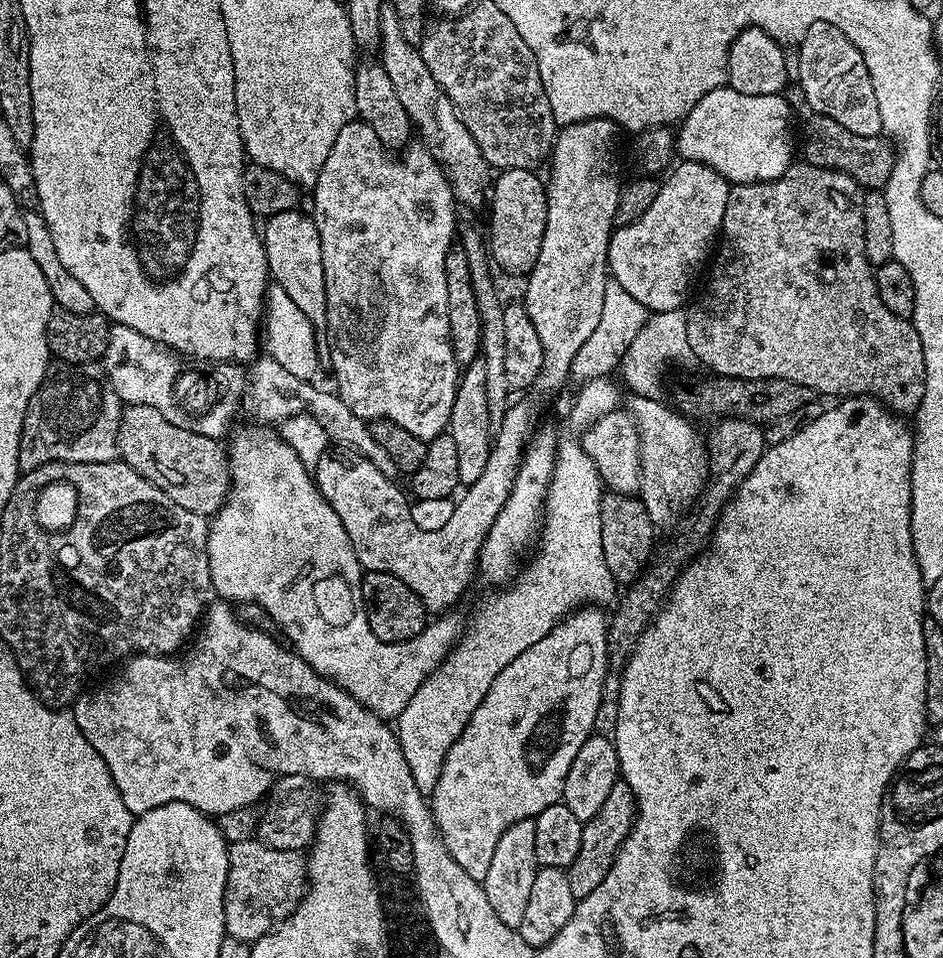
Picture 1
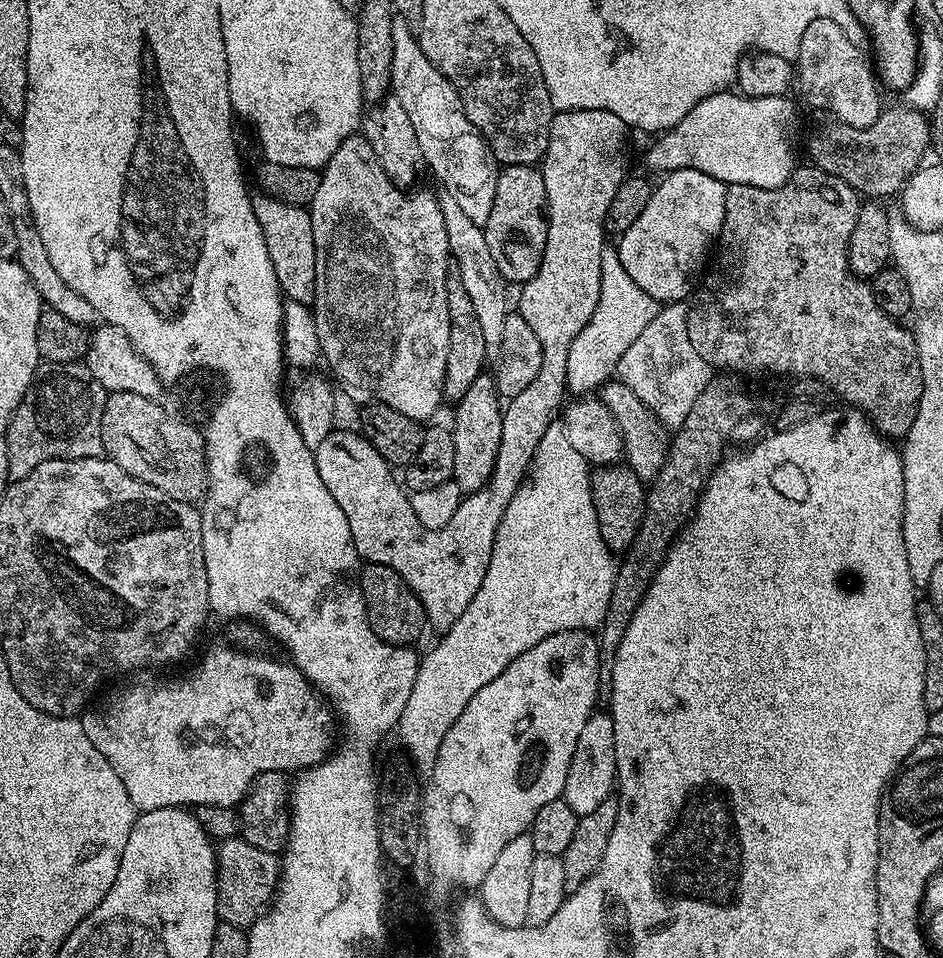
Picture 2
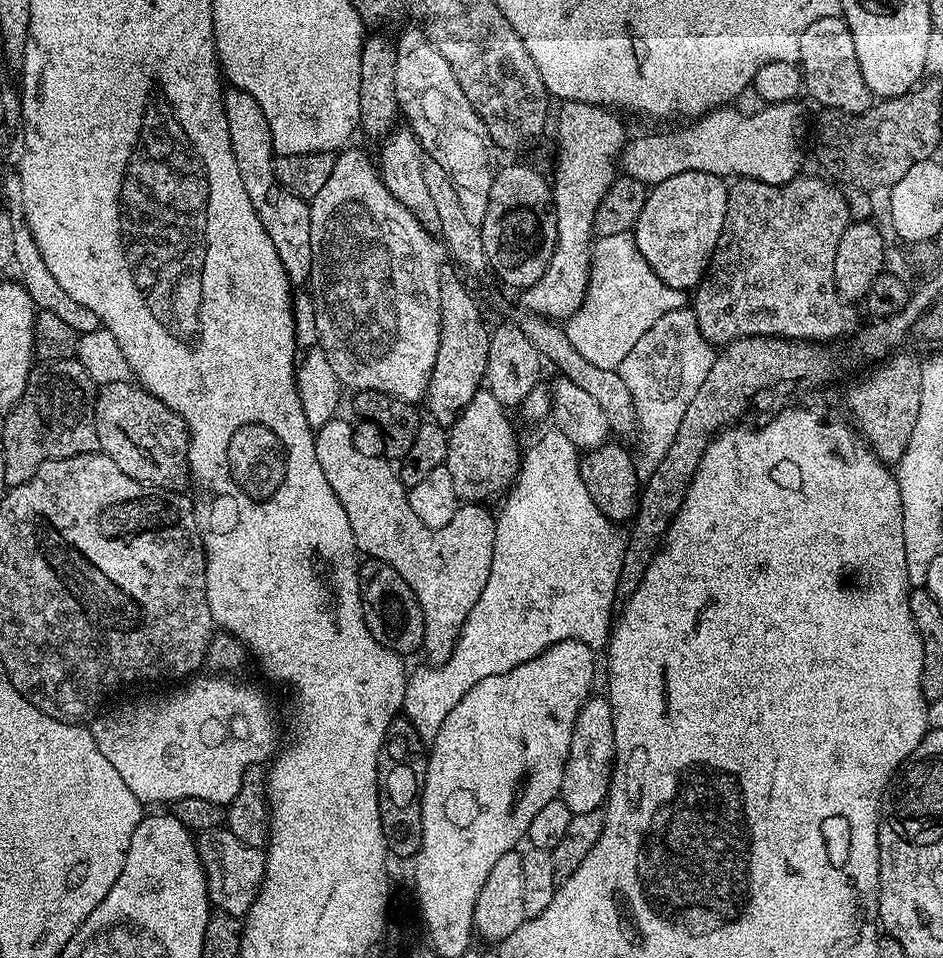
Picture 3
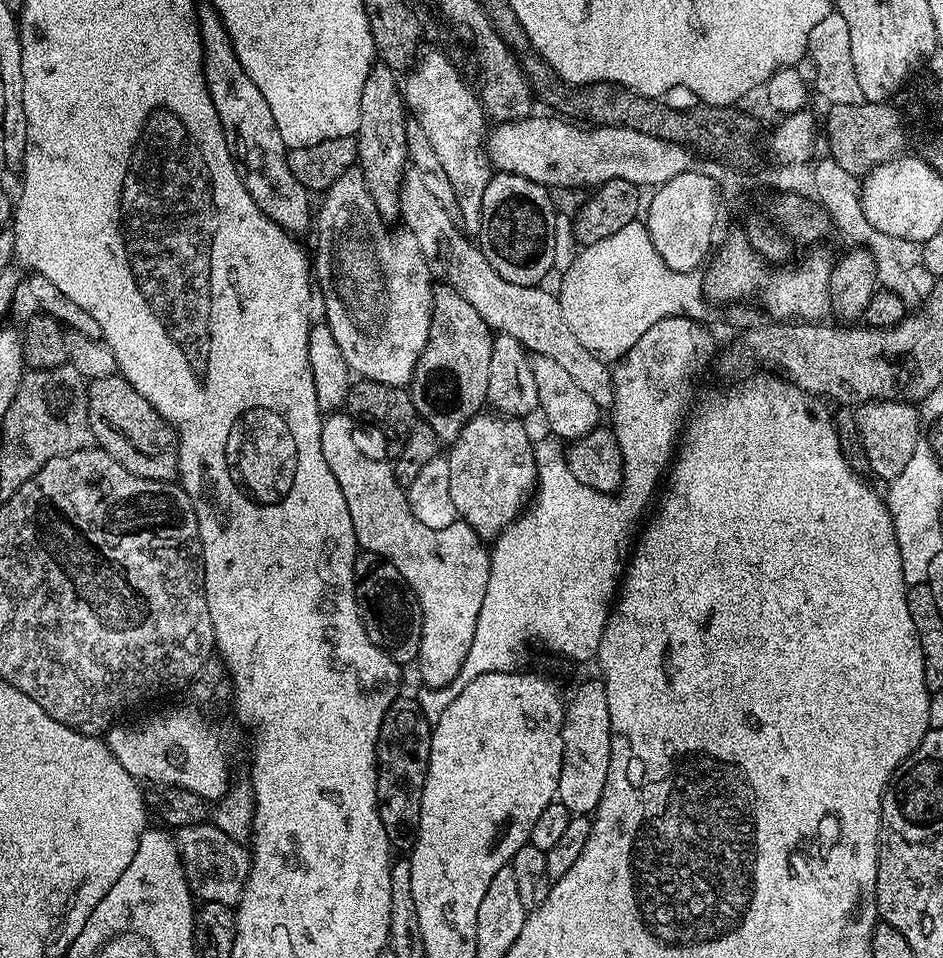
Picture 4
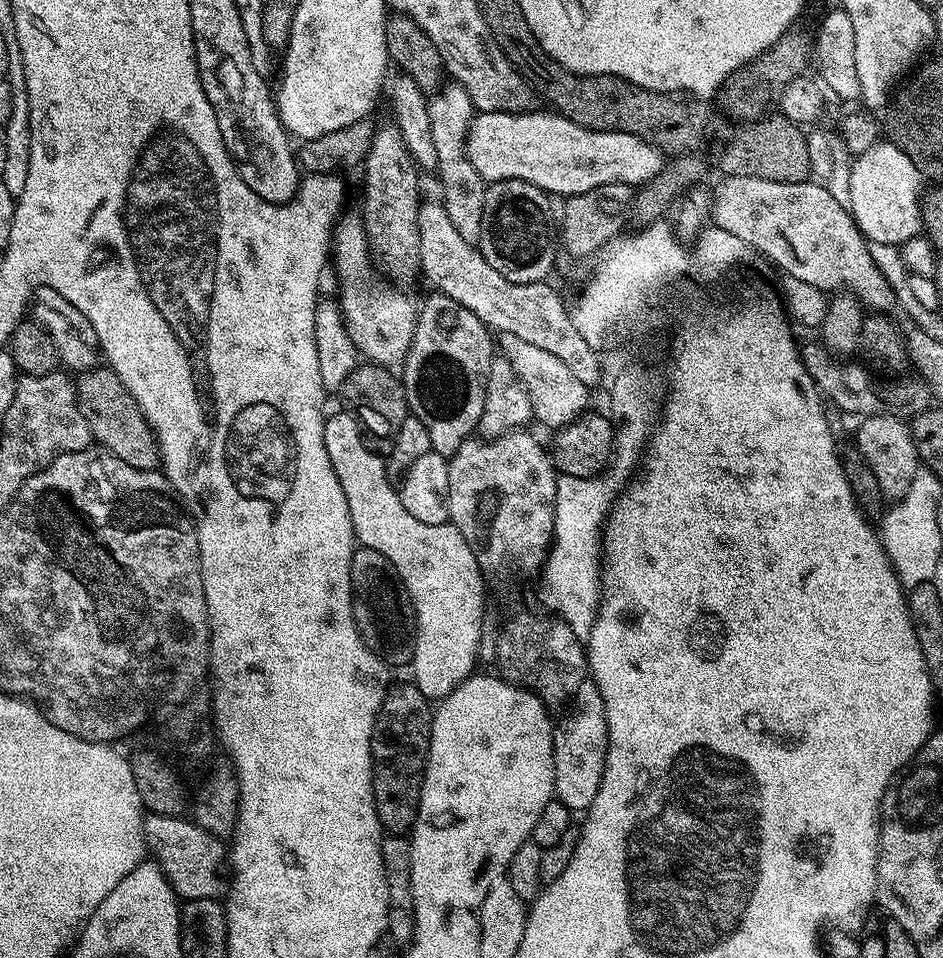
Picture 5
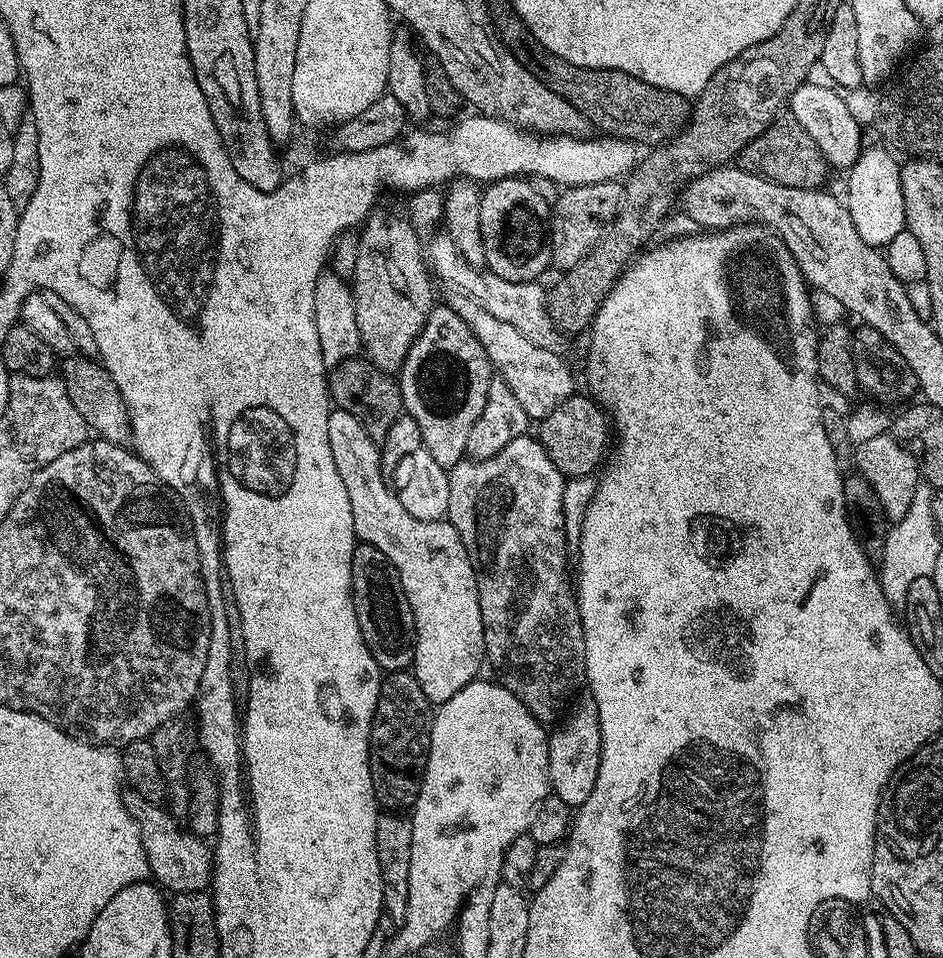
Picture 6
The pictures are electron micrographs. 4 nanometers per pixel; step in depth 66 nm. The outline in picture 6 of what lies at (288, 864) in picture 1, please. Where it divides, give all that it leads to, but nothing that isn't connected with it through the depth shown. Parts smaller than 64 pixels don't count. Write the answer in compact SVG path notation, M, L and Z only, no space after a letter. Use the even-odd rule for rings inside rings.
M131 790L125 791L123 797L126 810L130 818L134 818L140 831L151 879L161 889L169 888L169 893L172 894L205 891L212 882L213 849L209 845L207 848L204 845L207 843L201 837L187 831L185 825L174 819L167 807L161 806L157 801L142 798L142 794Z

